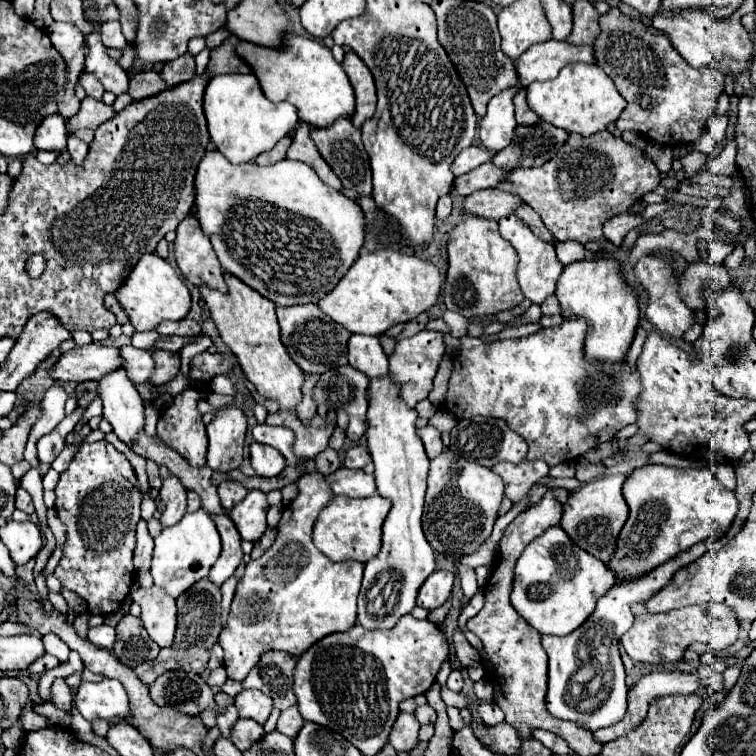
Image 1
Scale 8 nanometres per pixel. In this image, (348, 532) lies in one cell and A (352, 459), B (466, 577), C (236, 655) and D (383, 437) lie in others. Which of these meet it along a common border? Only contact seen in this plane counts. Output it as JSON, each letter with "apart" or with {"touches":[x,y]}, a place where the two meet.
{"A":"apart","B":"apart","C":{"touches":[319,549]},"D":{"touches":[382,525]}}

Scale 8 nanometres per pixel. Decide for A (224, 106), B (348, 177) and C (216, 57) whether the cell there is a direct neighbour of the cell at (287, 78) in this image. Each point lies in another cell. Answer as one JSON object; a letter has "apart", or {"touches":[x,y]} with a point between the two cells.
{"A":{"touches":[270,99]},"B":{"touches":[331,124]},"C":{"touches":[241,57]}}

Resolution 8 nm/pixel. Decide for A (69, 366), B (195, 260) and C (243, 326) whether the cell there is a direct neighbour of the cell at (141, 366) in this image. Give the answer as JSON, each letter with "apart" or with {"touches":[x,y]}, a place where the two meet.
{"A":{"touches":[122,357]},"B":"apart","C":"apart"}

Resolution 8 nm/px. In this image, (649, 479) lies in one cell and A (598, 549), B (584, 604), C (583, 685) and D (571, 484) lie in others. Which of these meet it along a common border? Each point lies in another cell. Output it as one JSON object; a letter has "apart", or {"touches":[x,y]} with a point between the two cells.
{"A":{"touches":[625,520]},"B":{"touches":[612,571]},"C":{"touches":[667,560]},"D":"apart"}

